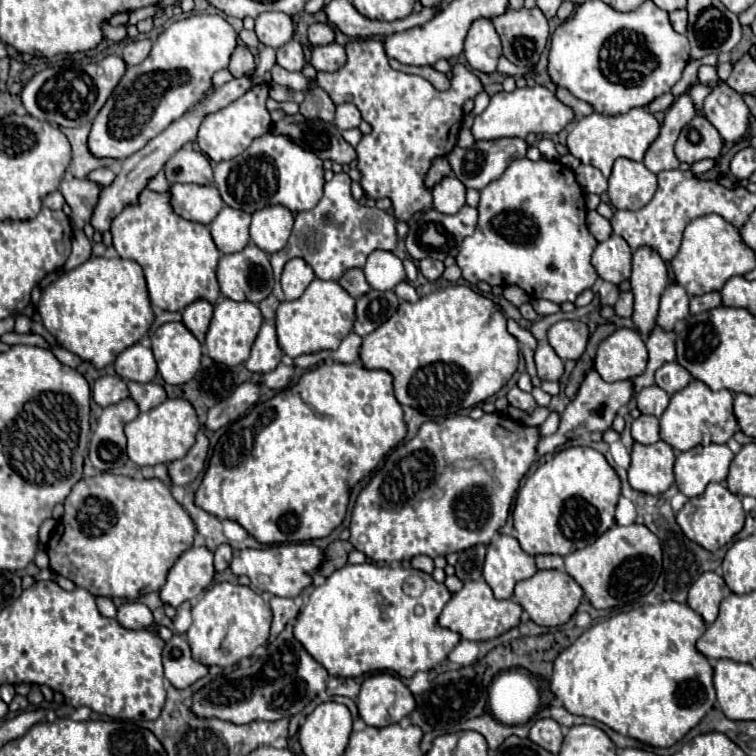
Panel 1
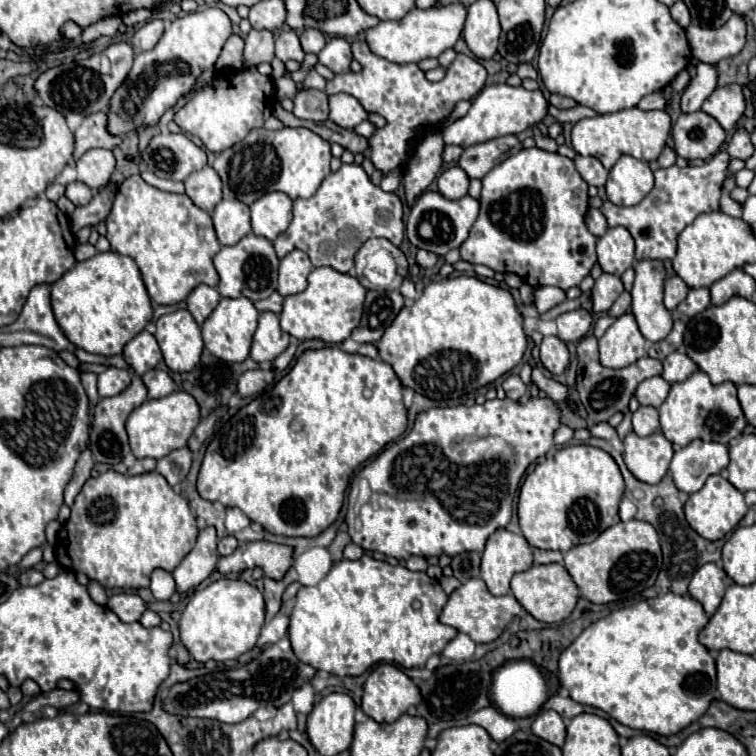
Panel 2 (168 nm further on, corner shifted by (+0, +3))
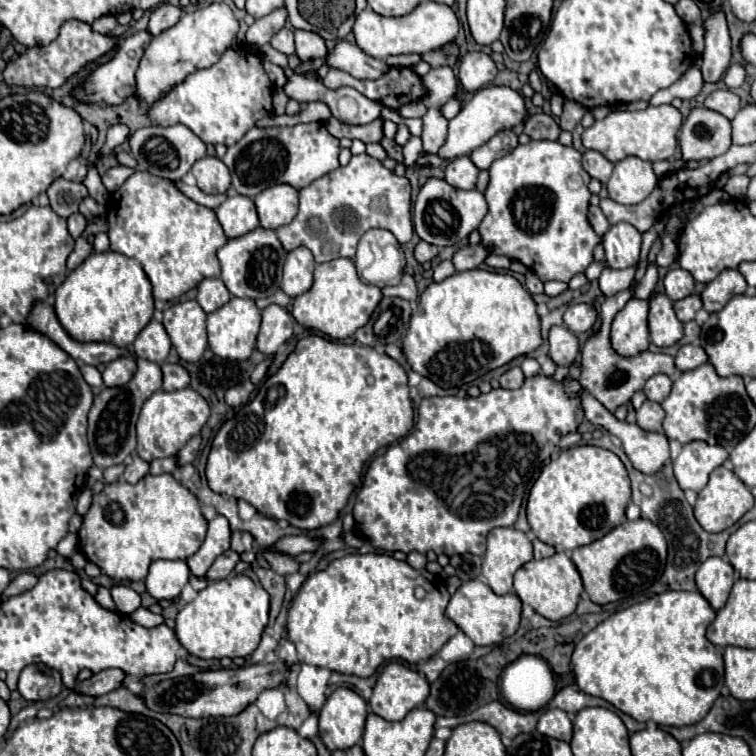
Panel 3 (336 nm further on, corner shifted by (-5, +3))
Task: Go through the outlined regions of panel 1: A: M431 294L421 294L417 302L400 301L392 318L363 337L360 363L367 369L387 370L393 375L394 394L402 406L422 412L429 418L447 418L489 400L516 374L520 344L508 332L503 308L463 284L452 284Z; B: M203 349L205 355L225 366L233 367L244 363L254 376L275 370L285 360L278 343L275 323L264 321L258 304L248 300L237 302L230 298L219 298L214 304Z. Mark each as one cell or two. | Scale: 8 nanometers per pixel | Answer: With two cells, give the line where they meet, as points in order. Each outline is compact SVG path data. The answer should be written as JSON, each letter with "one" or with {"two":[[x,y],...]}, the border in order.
{"A":"one","B":{"two":[[264,321],[260,325],[250,347],[249,355],[244,363]]}}

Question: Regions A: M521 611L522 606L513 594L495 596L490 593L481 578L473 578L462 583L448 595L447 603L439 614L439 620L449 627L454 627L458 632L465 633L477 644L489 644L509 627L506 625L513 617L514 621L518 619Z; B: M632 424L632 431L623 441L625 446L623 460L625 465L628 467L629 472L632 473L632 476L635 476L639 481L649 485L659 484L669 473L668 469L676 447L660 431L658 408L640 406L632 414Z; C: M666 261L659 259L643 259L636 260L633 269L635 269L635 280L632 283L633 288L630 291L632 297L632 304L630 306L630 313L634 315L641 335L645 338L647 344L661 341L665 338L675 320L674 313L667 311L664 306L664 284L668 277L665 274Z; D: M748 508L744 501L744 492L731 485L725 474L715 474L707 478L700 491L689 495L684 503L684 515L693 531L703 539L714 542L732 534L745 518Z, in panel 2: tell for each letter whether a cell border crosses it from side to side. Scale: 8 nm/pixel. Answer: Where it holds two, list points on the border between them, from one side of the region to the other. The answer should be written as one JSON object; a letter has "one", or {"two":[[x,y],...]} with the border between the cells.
{"A":"one","B":{"two":[[632,431],[638,436],[646,436],[657,430],[659,431]]},"C":"one","D":"one"}

